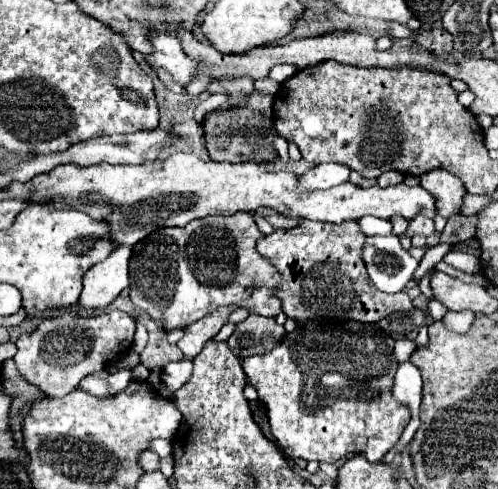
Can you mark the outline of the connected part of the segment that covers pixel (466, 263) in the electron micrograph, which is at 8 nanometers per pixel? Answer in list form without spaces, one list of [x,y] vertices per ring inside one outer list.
[[[452,249],[452,251],[444,257],[444,261],[446,261],[448,265],[464,271],[464,273],[476,273],[476,271],[480,271],[480,261],[478,261],[474,255],[464,253],[464,251],[454,251],[454,249]]]

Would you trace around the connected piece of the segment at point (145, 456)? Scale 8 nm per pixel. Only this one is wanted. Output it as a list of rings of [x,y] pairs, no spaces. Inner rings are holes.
[[[146,450],[140,455],[139,465],[147,472],[160,468],[161,458],[152,450]]]

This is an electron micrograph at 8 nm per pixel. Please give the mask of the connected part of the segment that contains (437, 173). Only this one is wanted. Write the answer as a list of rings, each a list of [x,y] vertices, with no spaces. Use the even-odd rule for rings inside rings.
[[[434,169],[432,173],[422,175],[422,187],[436,197],[442,217],[448,219],[452,213],[458,213],[466,189],[456,175],[444,169]]]

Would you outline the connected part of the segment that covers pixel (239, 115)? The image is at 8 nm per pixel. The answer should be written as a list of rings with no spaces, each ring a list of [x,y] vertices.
[[[234,107],[234,109],[218,109],[210,113],[204,121],[204,137],[206,147],[212,157],[212,161],[226,161],[226,163],[242,163],[242,161],[254,161],[254,163],[270,163],[276,159],[276,149],[272,145],[272,121],[256,111],[250,111],[246,107]]]

